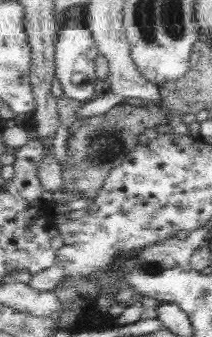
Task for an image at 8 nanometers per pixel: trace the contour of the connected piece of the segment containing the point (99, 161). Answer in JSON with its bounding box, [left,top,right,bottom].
[61,103,166,199]

